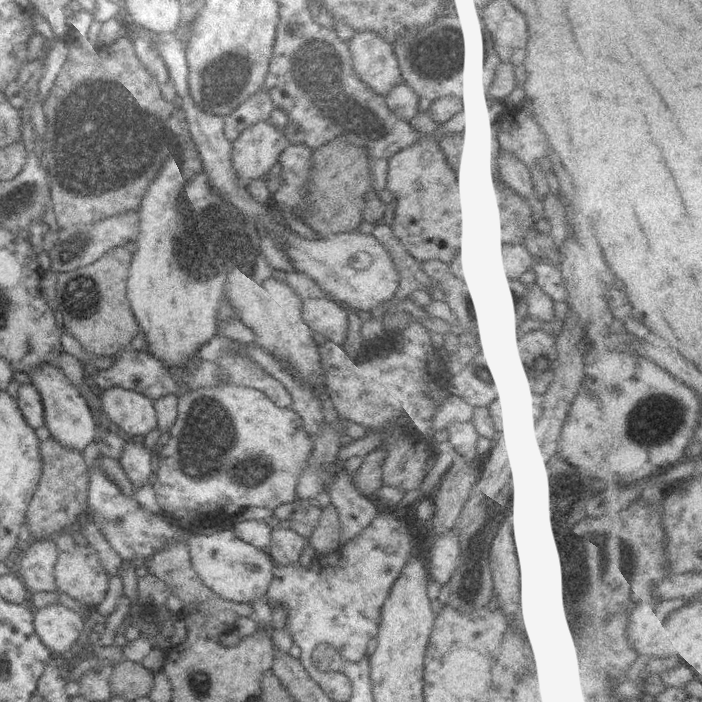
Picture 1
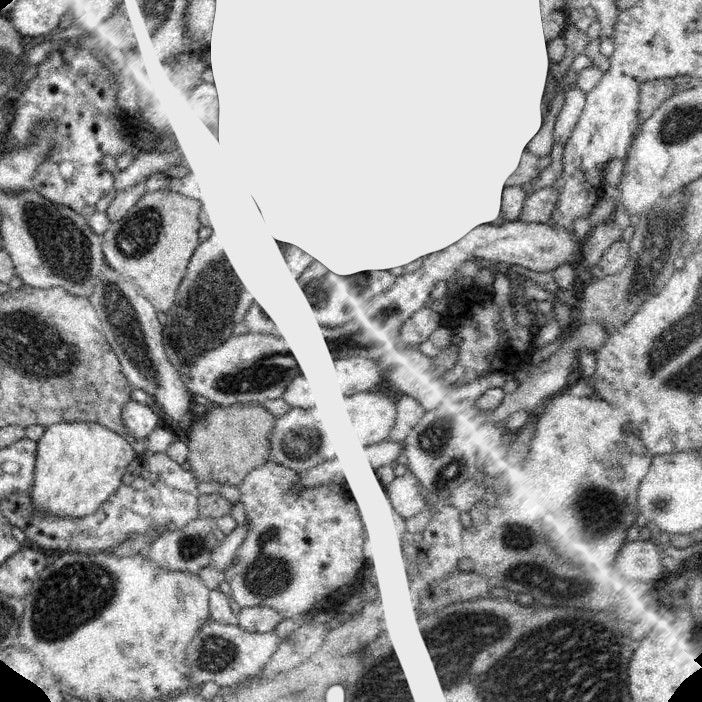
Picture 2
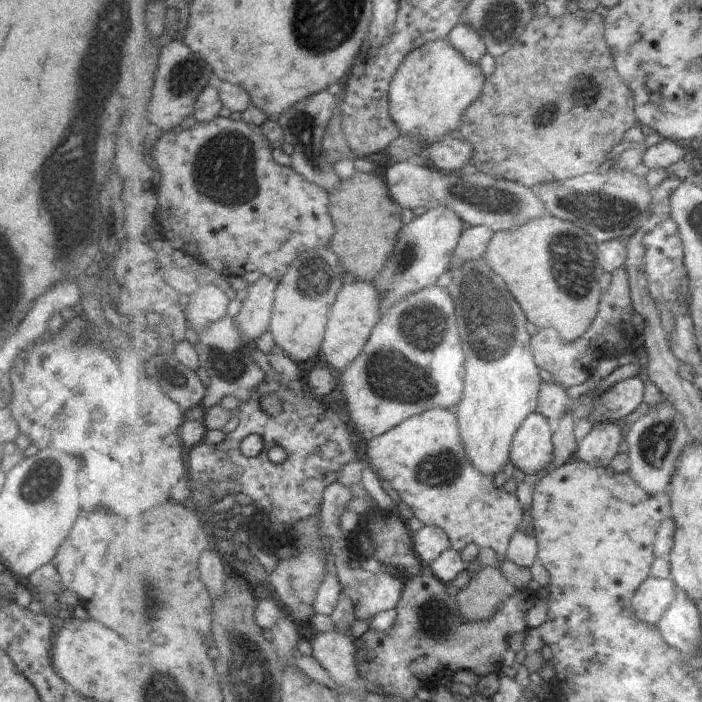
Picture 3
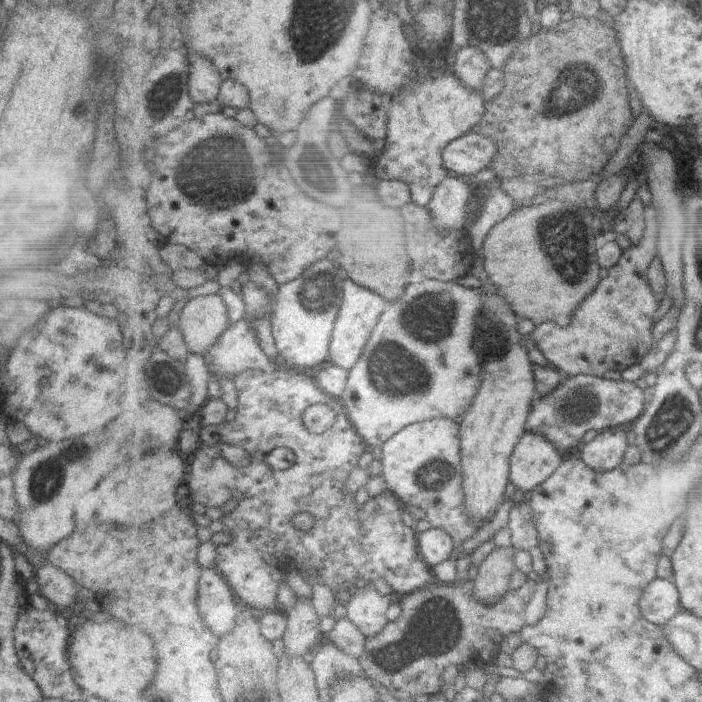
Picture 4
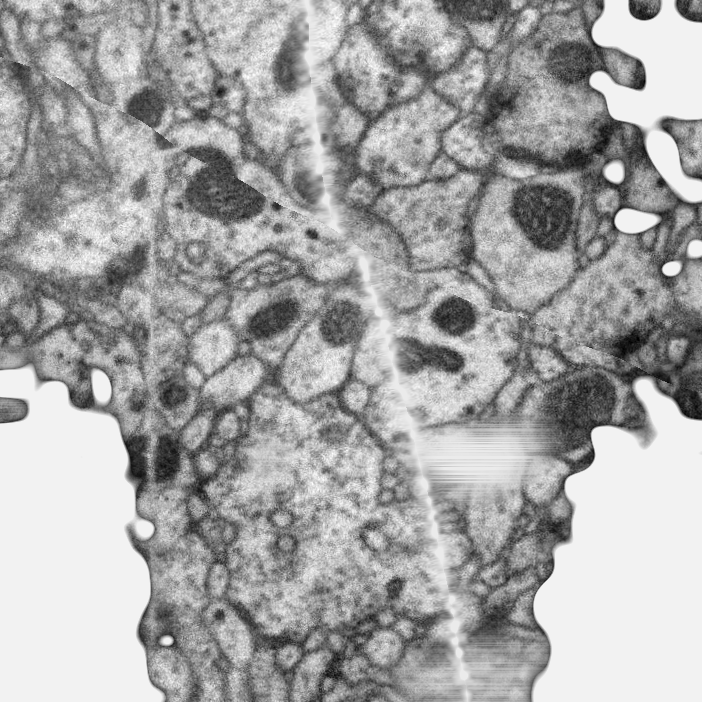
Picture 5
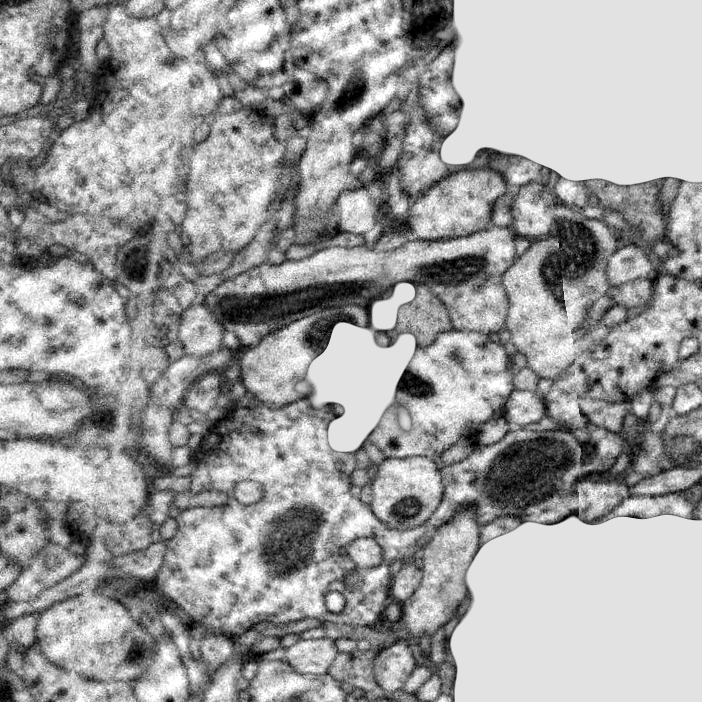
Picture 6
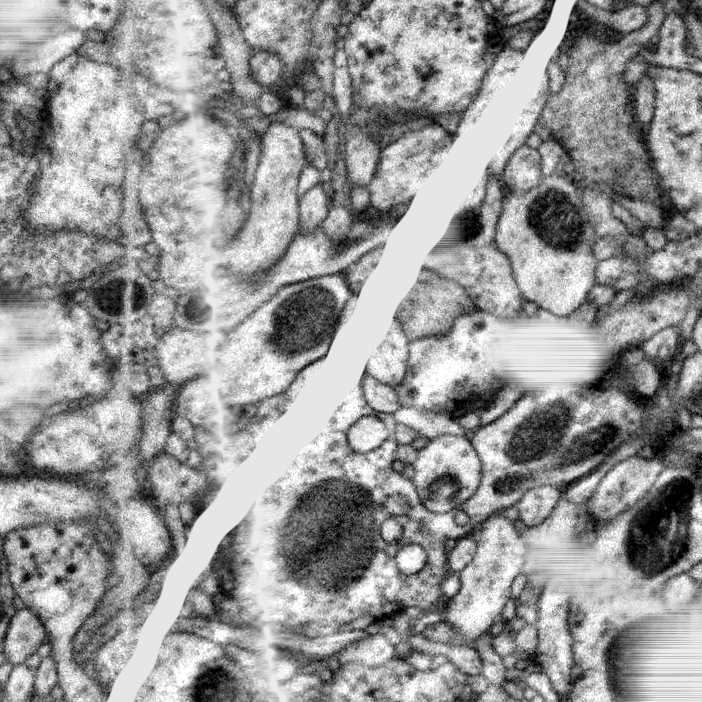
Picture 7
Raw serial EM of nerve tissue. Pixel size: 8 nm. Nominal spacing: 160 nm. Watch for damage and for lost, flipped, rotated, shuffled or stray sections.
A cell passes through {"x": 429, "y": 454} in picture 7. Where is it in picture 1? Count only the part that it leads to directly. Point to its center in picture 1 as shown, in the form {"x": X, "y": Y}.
{"x": 230, "y": 449}

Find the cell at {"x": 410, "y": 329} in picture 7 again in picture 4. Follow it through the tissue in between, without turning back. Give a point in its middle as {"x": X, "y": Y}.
{"x": 374, "y": 249}

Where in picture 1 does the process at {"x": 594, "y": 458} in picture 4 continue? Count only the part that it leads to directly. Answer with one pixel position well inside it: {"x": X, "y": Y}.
{"x": 66, "y": 415}

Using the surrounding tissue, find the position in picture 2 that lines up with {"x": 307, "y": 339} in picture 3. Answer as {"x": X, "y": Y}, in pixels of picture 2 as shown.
{"x": 383, "y": 394}

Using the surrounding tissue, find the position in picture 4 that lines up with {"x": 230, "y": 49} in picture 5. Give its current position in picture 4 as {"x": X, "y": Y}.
{"x": 242, "y": 47}

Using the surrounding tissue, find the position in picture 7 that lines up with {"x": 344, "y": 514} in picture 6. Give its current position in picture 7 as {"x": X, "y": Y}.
{"x": 387, "y": 500}

